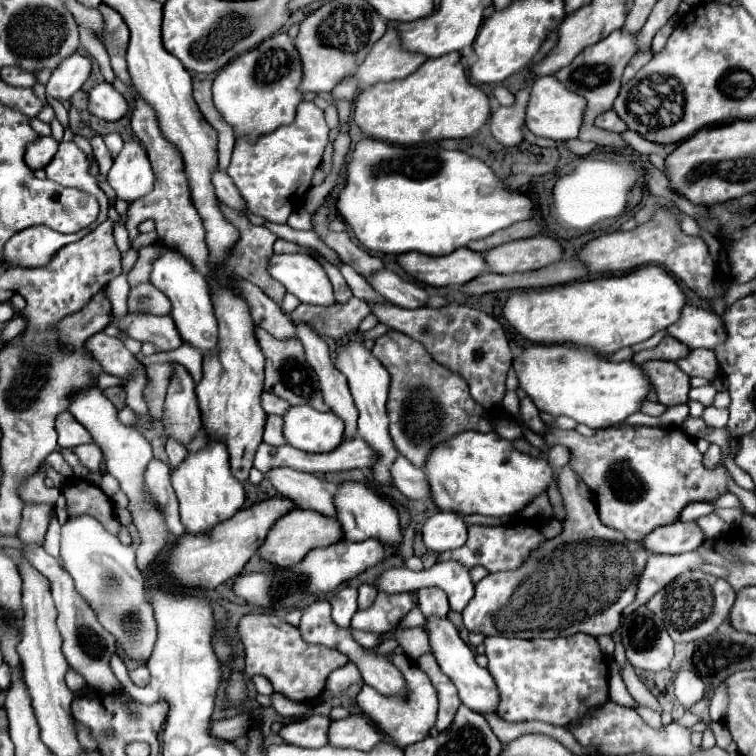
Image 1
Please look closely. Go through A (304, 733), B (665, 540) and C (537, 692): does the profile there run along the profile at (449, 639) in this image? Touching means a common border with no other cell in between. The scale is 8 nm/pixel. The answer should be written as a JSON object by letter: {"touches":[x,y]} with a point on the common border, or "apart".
{"A":"apart","B":"apart","C":{"touches":[496,688]}}

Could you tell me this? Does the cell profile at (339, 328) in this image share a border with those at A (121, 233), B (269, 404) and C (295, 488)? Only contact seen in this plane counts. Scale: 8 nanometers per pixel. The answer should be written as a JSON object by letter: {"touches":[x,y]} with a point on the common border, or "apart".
{"A":"apart","B":"apart","C":"apart"}

